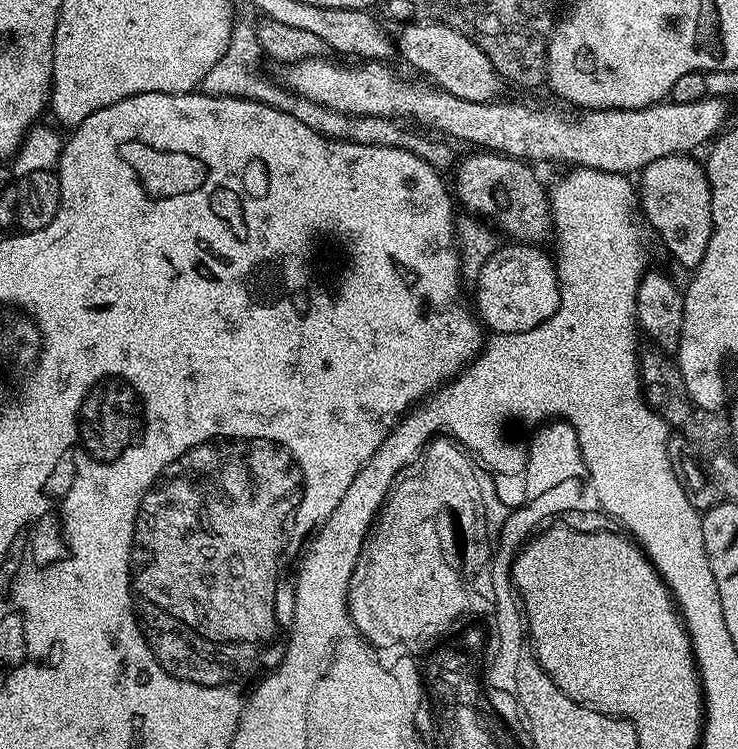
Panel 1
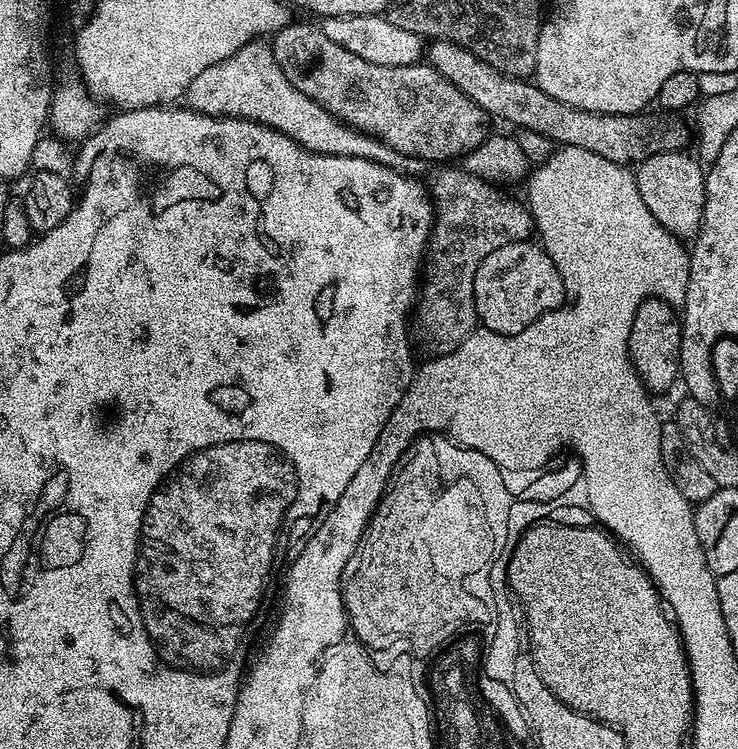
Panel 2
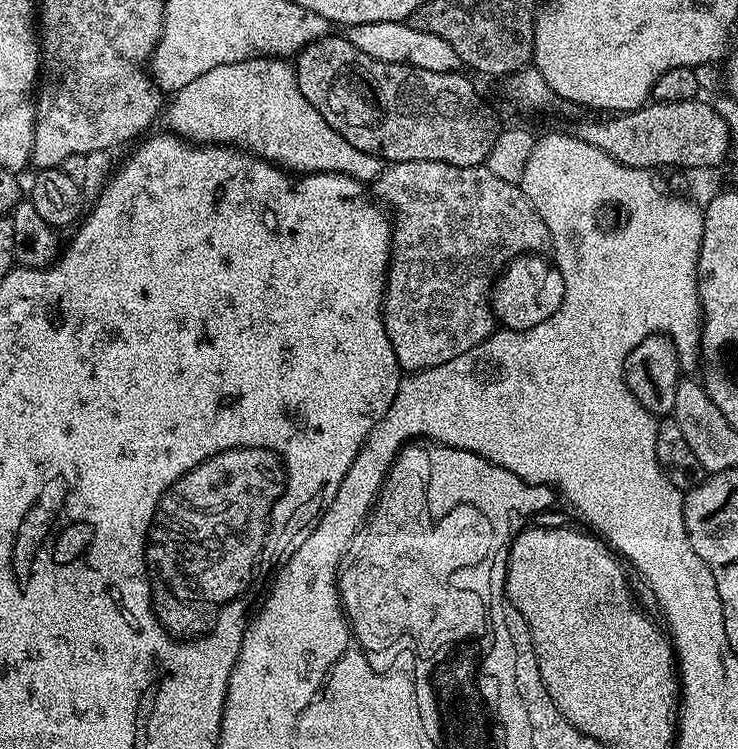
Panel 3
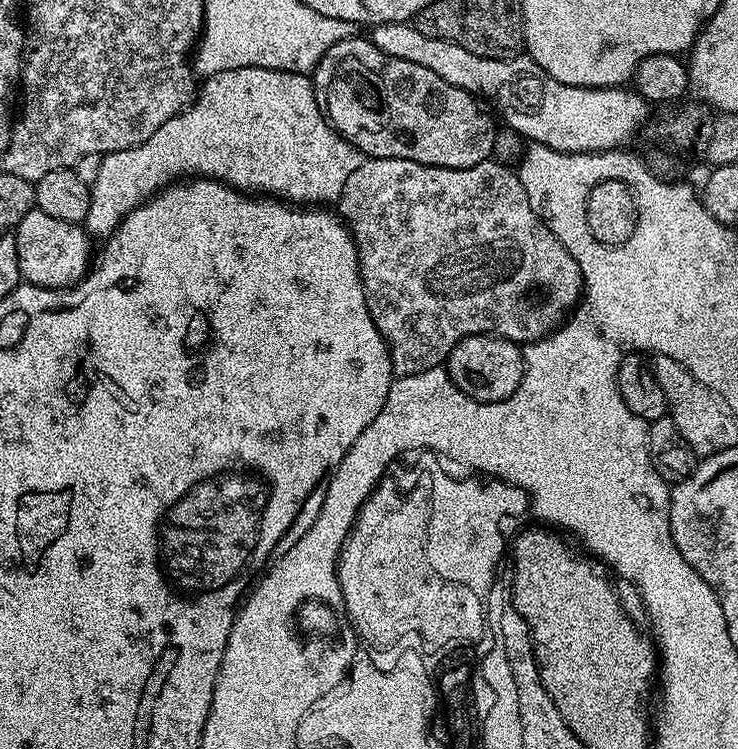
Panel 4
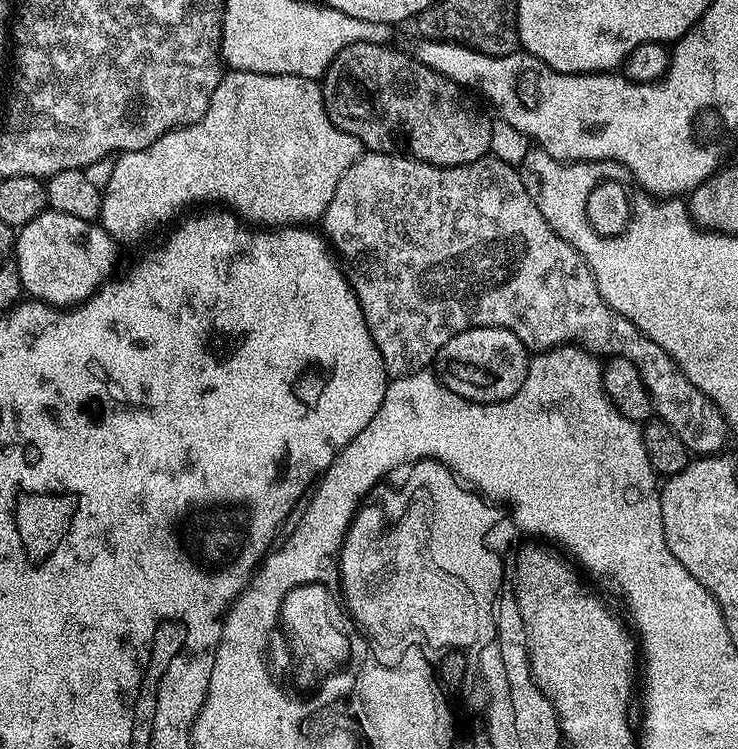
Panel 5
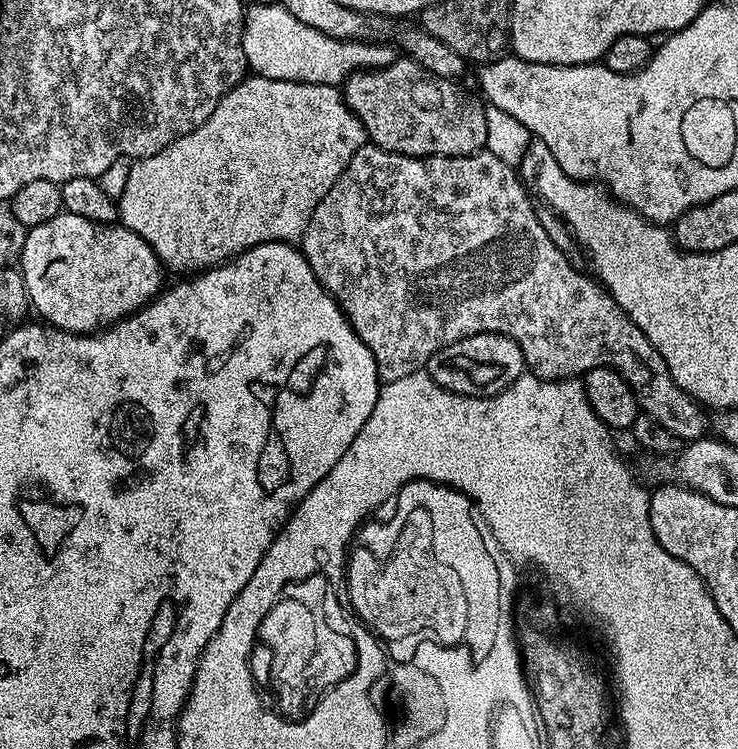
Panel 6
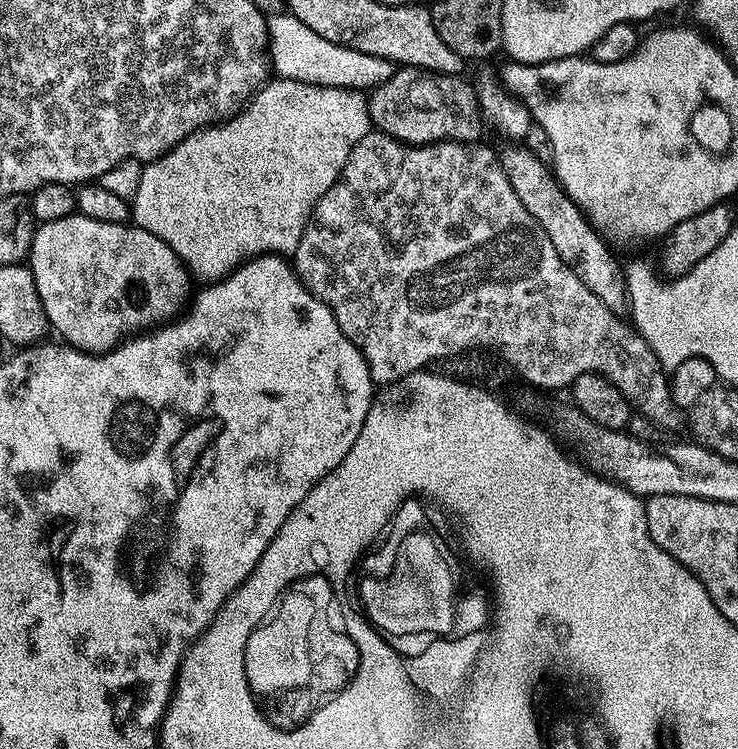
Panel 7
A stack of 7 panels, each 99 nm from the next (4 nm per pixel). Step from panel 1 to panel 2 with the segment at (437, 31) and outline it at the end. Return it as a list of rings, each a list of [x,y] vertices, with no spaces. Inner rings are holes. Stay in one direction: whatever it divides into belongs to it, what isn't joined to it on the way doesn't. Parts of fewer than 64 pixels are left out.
[[[431,41],[426,48],[426,60],[447,80],[454,82],[454,86],[458,86],[458,90],[462,90],[475,104],[482,106],[489,117],[496,119],[497,116],[498,119],[509,120],[528,132],[537,132],[538,135],[553,140],[553,145],[556,146],[578,146],[615,164],[632,166],[643,162],[650,153],[679,151],[686,146],[684,144],[688,140],[688,132],[684,127],[669,128],[666,124],[645,120],[646,116],[642,114],[611,116],[566,106],[566,102],[550,98],[550,94],[546,94],[535,82],[502,74],[494,70],[494,66],[482,62],[454,42]]]

